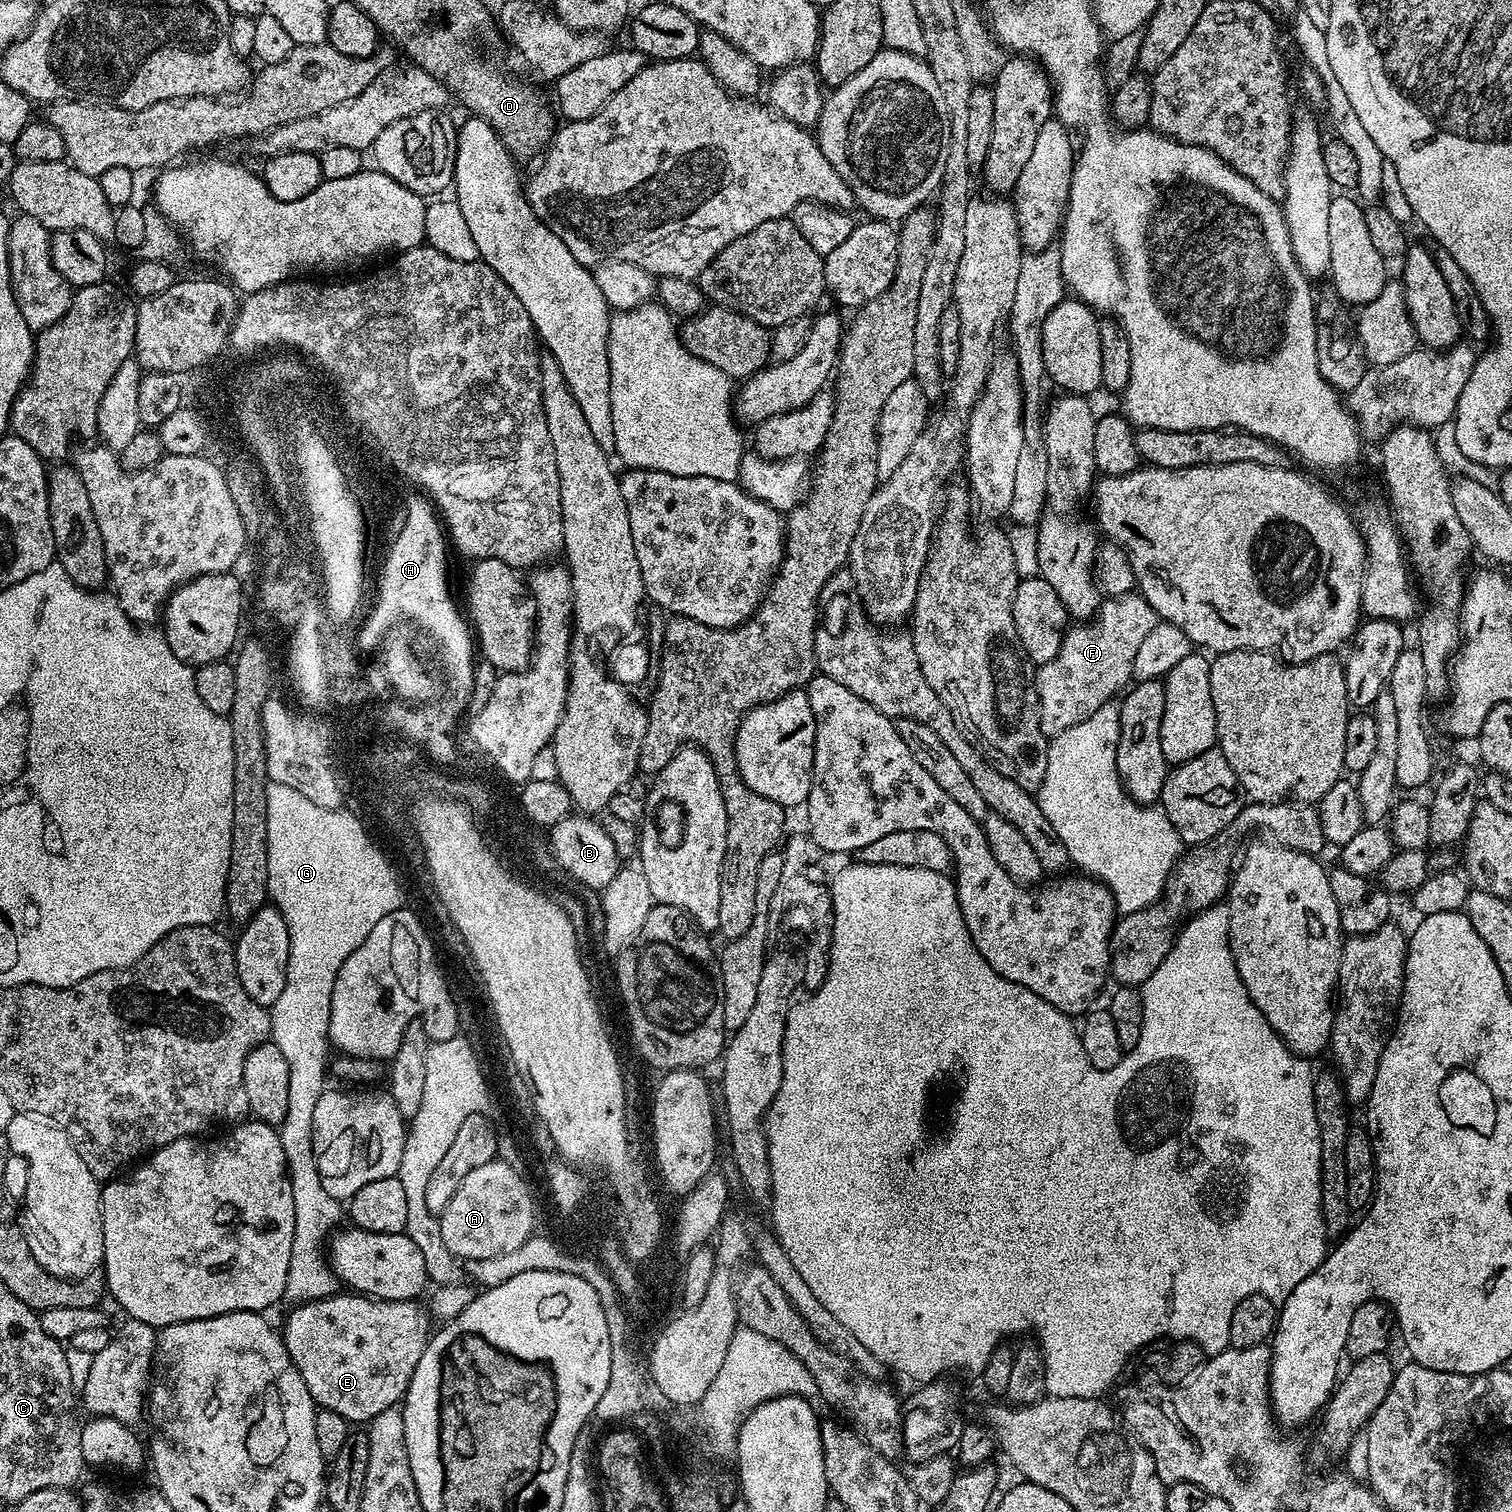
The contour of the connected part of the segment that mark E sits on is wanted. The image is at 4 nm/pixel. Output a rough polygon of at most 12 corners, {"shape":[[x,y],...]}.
{"shape":[[416,1300],[295,1305],[312,1395],[349,1422],[397,1407],[428,1345]]}

